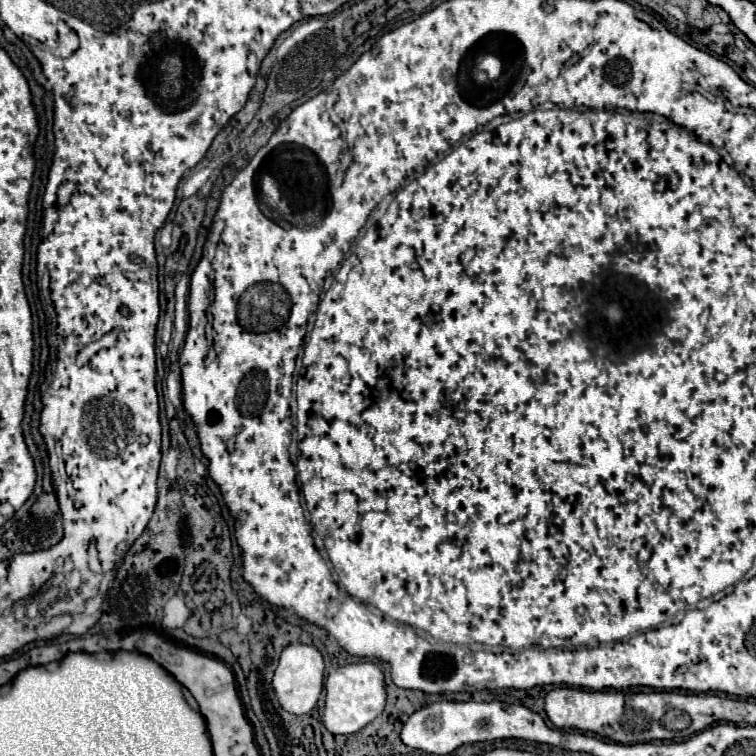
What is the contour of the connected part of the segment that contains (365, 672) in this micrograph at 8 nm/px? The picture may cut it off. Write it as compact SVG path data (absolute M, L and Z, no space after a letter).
M362 661L350 663L326 677L326 707L324 707L324 725L330 733L352 735L358 733L364 725L368 725L374 717L384 711L386 705L386 687L384 687L384 671L380 665Z

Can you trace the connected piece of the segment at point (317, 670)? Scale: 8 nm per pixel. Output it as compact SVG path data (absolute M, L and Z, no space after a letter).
M304 643L288 645L280 655L280 663L276 667L272 685L274 685L274 691L276 691L280 705L286 711L290 711L294 715L310 713L316 707L318 697L324 689L324 659L322 659L322 653L314 645L304 645Z

